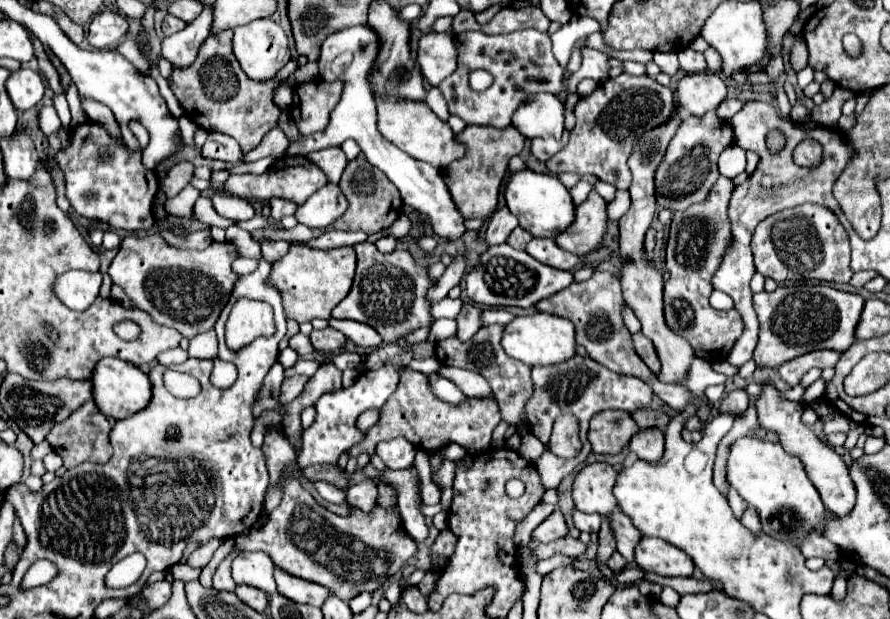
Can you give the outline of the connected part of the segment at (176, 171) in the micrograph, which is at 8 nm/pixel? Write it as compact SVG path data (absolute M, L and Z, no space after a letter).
M178 162L178 164L174 164L168 170L168 174L162 180L162 184L160 184L162 190L164 190L164 194L166 194L166 198L174 198L190 182L192 174L194 174L194 166L190 162Z

